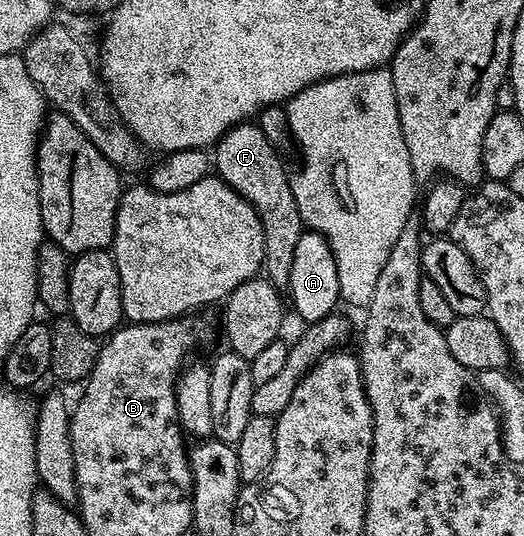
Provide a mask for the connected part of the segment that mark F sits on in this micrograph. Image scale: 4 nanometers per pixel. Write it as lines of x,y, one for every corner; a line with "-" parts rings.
247,120
239,125
232,125
221,136
220,141
215,146
217,154
215,152
212,154
211,161
215,166
216,176
220,177
222,181
226,181
243,199
247,199
251,203
251,207
255,207
255,211
261,220
263,239
265,240
264,276
278,291
285,291
289,288
291,262
295,259
295,247
299,244
303,226
299,207
295,203
291,173
285,170
285,165
281,162
281,157
277,154
277,151
279,151
278,146
265,136
259,125
252,120

